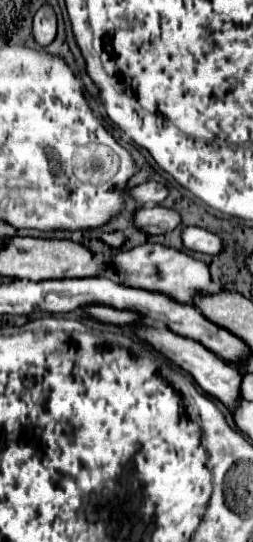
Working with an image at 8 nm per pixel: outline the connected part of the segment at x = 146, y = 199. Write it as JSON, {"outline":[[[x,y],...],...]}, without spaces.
{"outline":[[[148,181],[148,183],[136,185],[128,193],[130,193],[132,199],[136,199],[140,205],[146,205],[146,207],[160,205],[164,201],[164,197],[168,195],[166,187],[160,185],[160,183],[156,183],[156,181]]]}

